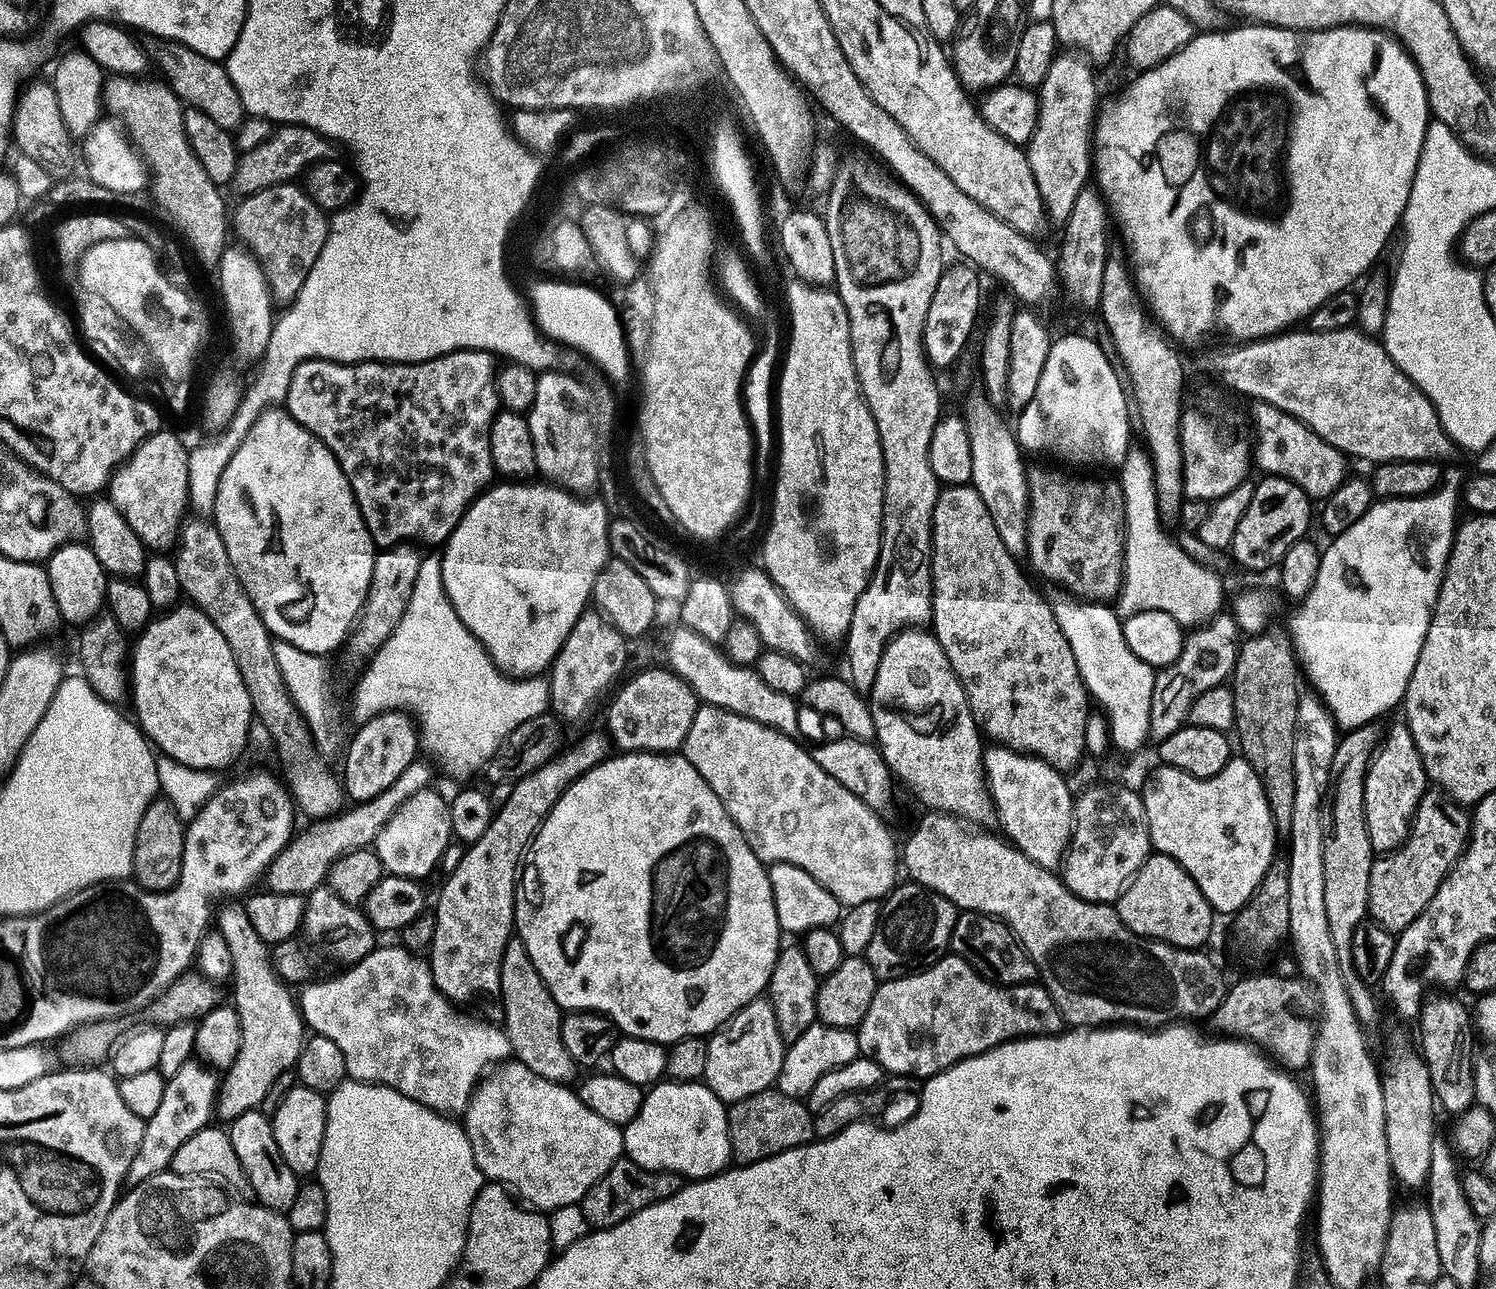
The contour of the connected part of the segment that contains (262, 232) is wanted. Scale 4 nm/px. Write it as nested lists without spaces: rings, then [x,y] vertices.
[[[295,183],[279,184],[277,188],[255,192],[234,212],[235,229],[237,226],[245,240],[243,243],[264,267],[268,286],[272,289],[272,303],[280,310],[291,308],[300,297],[306,278],[310,278],[314,266],[320,261],[330,227],[324,209],[314,203],[303,187],[296,187],[300,186]]]

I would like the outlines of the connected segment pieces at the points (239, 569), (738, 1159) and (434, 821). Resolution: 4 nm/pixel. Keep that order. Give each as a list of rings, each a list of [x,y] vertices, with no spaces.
[[[282,416],[276,422],[276,426],[266,426],[266,424],[255,427],[246,440],[235,453],[235,456],[227,464],[221,476],[217,502],[212,515],[213,523],[219,531],[219,536],[226,544],[228,557],[235,569],[236,577],[243,589],[248,592],[248,597],[254,602],[255,609],[259,616],[266,623],[269,632],[281,643],[290,644],[296,649],[302,649],[304,653],[325,657],[326,654],[340,649],[347,643],[351,636],[352,629],[360,618],[368,600],[369,590],[373,582],[373,566],[376,557],[376,547],[365,526],[361,516],[360,507],[357,506],[356,495],[350,486],[349,479],[346,478],[341,464],[334,458],[333,452],[325,446],[316,436],[310,434],[295,419],[289,416]]]
[[[769,1090],[731,1105],[728,1108],[728,1129],[732,1160],[737,1165],[747,1166],[813,1143],[816,1140],[816,1117],[805,1101],[790,1098],[779,1090]]]
[[[429,790],[414,794],[414,798],[410,798],[397,810],[374,845],[376,855],[384,864],[385,873],[404,876],[408,880],[427,881],[427,876],[447,854],[448,843],[454,840],[449,807],[447,799],[443,800],[436,790]]]

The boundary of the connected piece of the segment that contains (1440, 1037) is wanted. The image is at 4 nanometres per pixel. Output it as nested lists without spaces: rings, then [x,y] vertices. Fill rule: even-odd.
[[[1438,998],[1436,1000],[1429,999],[1420,1013],[1418,1021],[1420,1027],[1420,1053],[1427,1063],[1430,1070],[1431,1086],[1435,1091],[1437,1103],[1450,1113],[1456,1115],[1456,1118],[1463,1116],[1469,1112],[1471,1107],[1476,1104],[1474,1063],[1475,1057],[1472,1054],[1472,1032],[1474,1036],[1474,1028],[1472,1025],[1472,1016],[1465,1006],[1458,1000],[1452,998]]]

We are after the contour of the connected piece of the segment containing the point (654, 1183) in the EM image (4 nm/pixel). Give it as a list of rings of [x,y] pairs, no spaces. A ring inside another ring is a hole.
[[[621,1158],[612,1167],[610,1174],[606,1174],[606,1178],[602,1178],[602,1182],[598,1182],[598,1186],[590,1190],[590,1194],[586,1194],[582,1205],[586,1222],[592,1230],[613,1228],[658,1202],[674,1198],[674,1194],[678,1194],[685,1187],[685,1177],[677,1172],[651,1172],[638,1166],[633,1160]]]

